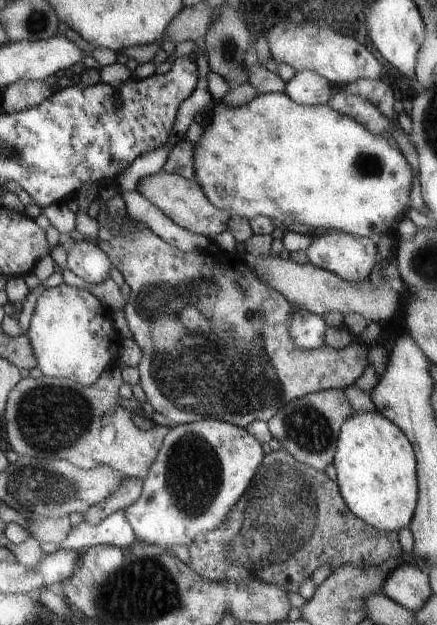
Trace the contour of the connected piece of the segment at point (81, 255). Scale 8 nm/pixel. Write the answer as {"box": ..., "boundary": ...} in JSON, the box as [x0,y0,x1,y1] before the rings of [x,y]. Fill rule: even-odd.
{"box":[65,239,111,284],"boundary":[[[89,239],[70,243],[65,268],[87,284],[99,284],[109,279],[111,263],[105,252]]]}

